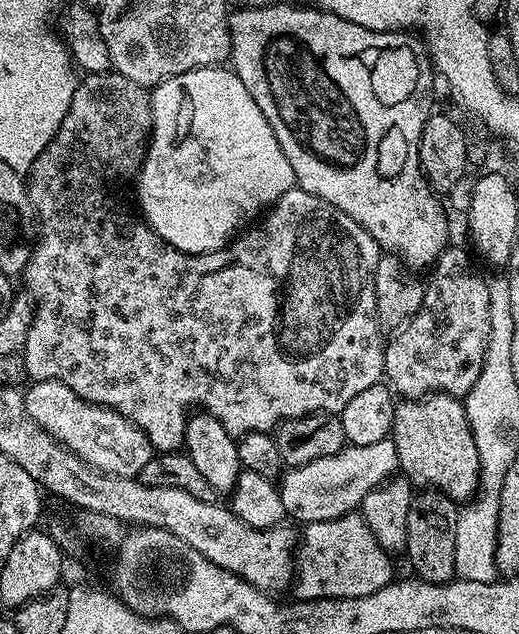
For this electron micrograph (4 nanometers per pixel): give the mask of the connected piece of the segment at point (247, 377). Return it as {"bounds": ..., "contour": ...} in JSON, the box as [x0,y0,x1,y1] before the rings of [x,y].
{"bounds":[20,73,384,453],"contour":[[[90,73],[85,78],[83,83],[81,80],[75,86],[74,96],[57,133],[50,138],[50,144],[39,153],[28,169],[26,194],[30,197],[31,207],[36,209],[36,238],[32,243],[30,259],[21,273],[21,278],[26,279],[25,290],[34,301],[34,320],[20,352],[26,375],[34,381],[60,381],[81,399],[97,403],[100,407],[112,408],[130,423],[135,423],[148,437],[151,448],[158,453],[176,451],[183,446],[186,420],[195,409],[216,417],[226,432],[235,437],[247,435],[249,431],[270,433],[284,419],[312,415],[315,411],[341,413],[344,405],[348,405],[356,393],[364,393],[364,389],[379,383],[384,375],[384,338],[378,325],[374,292],[374,274],[380,258],[378,242],[361,225],[352,221],[352,217],[295,185],[288,193],[284,193],[284,197],[277,199],[261,221],[231,238],[219,251],[189,255],[168,245],[168,241],[161,239],[137,214],[129,215],[116,200],[106,196],[110,191],[110,183],[117,179],[133,180],[142,170],[142,161],[146,157],[154,126],[151,92],[136,81],[128,81],[128,77],[117,73]]]}

